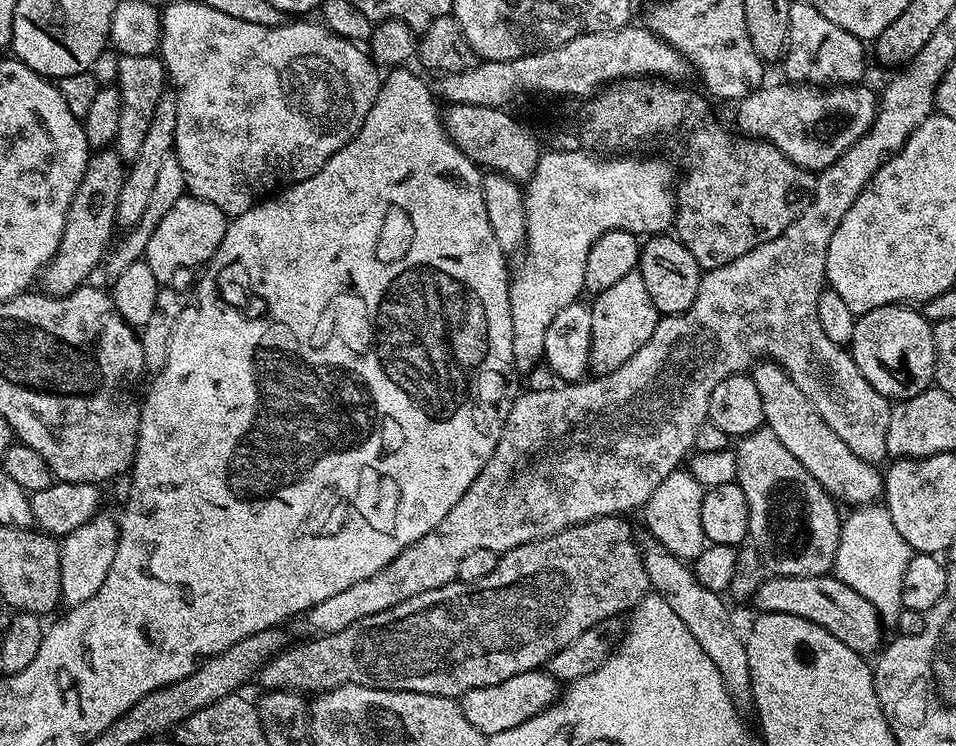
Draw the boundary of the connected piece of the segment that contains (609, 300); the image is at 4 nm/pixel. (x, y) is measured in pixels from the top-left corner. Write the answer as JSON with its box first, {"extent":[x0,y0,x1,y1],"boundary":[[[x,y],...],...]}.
{"extent":[589,270,661,376],"boundary":[[[637,270],[626,274],[610,290],[595,293],[590,307],[590,358],[589,369],[596,376],[609,376],[618,366],[630,362],[642,346],[646,346],[646,338],[654,334],[654,326],[661,315],[656,311],[650,298],[650,290],[646,290],[646,282],[642,282],[642,274]]]}

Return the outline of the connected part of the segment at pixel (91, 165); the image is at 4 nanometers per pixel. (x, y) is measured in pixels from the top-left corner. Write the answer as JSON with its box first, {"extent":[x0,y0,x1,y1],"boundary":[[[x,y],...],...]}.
{"extent":[38,147,126,297],"boundary":[[[115,147],[102,148],[93,151],[91,155],[83,165],[80,179],[72,194],[72,201],[64,214],[64,229],[58,242],[58,250],[38,277],[39,287],[51,297],[65,296],[89,283],[88,275],[99,264],[101,267],[110,248],[108,242],[112,230],[117,227],[116,207],[118,194],[122,194],[126,161],[117,154]]]}

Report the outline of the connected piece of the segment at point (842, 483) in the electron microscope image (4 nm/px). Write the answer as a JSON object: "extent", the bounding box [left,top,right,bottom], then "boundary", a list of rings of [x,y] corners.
{"extent":[751,362,884,504],"boundary":[[[760,362],[751,369],[752,381],[758,386],[758,394],[762,394],[762,410],[764,424],[806,470],[837,501],[845,500],[848,504],[868,504],[871,500],[879,501],[884,490],[884,478],[881,469],[875,464],[866,462],[822,422],[822,418],[810,406],[806,394],[794,386],[791,378],[777,364]]]}

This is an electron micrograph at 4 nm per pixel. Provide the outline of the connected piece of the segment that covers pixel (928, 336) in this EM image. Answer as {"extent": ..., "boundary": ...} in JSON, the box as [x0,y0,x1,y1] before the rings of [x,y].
{"extent":[850,304,936,402],"boundary":[[[887,304],[857,319],[850,351],[866,382],[889,402],[899,402],[933,387],[936,375],[936,334],[933,321],[912,306]]]}

